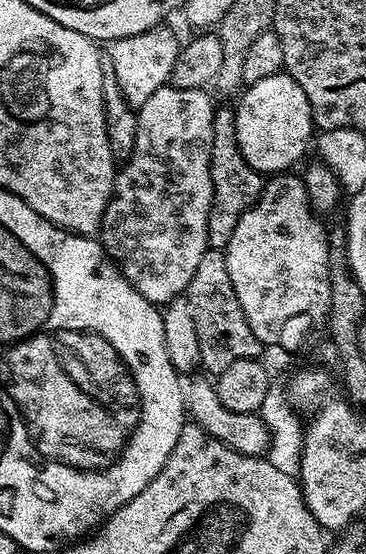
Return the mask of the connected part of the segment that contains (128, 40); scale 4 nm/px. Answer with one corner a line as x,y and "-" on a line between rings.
161,24
146,32
138,32
138,36
120,38
107,47
106,58
110,63
110,73
116,78
122,96
132,107
146,104
146,100
150,100
158,88
169,85
174,60
178,60
181,45
181,39
176,39
175,32
168,24

